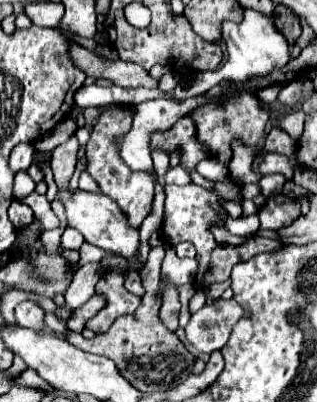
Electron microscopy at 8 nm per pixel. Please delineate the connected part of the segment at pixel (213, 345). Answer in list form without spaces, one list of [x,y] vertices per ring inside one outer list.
[[[218,299],[208,303],[190,317],[186,325],[186,339],[202,353],[222,349],[240,317],[242,309],[234,299]]]

